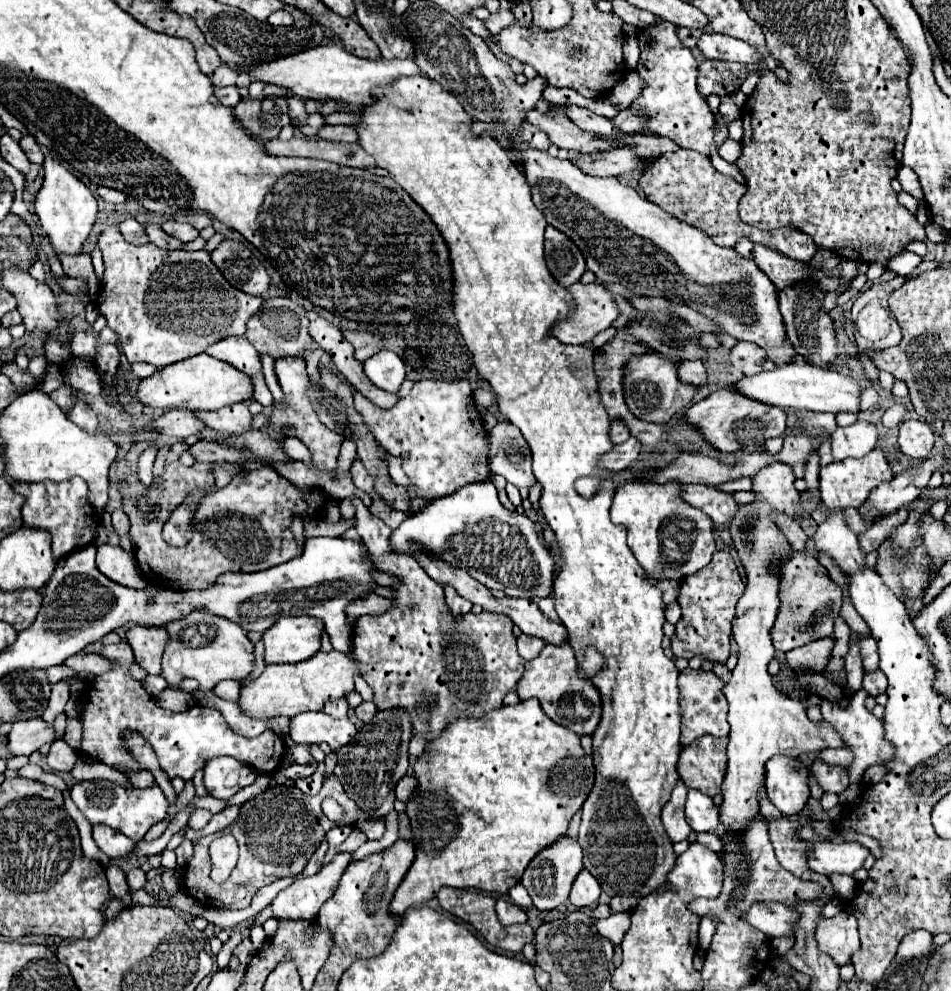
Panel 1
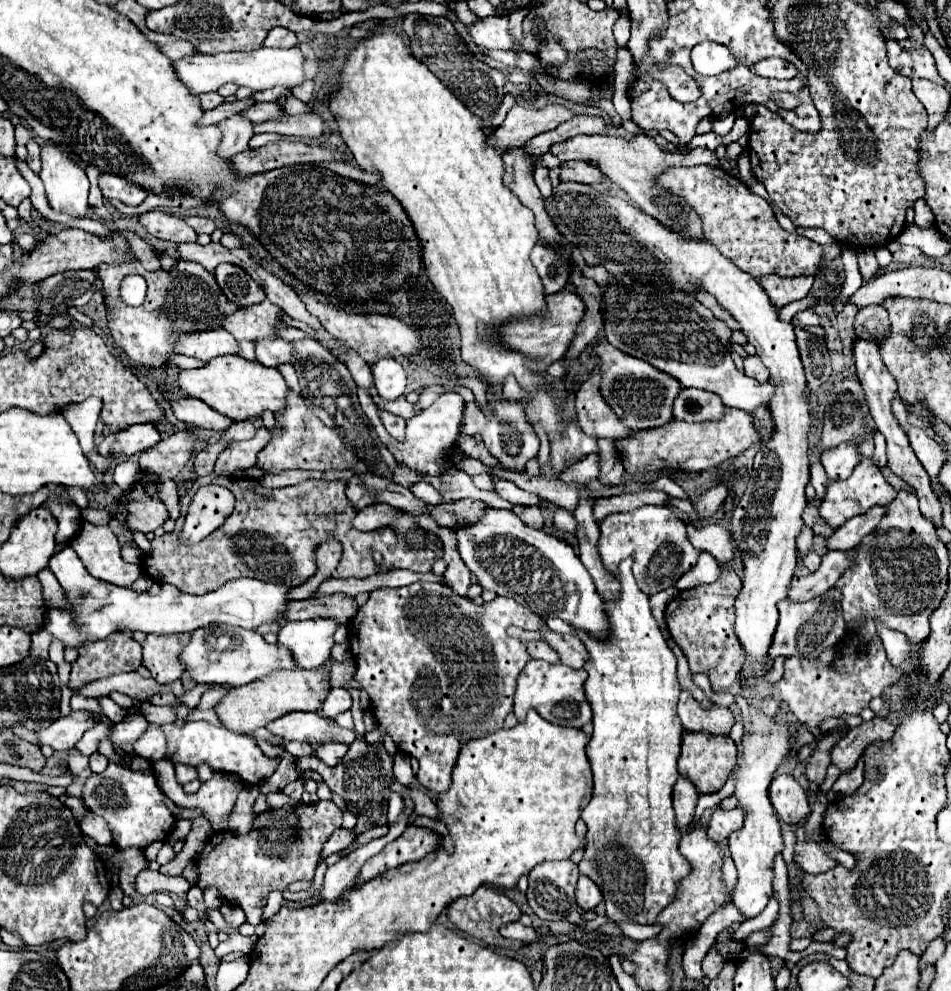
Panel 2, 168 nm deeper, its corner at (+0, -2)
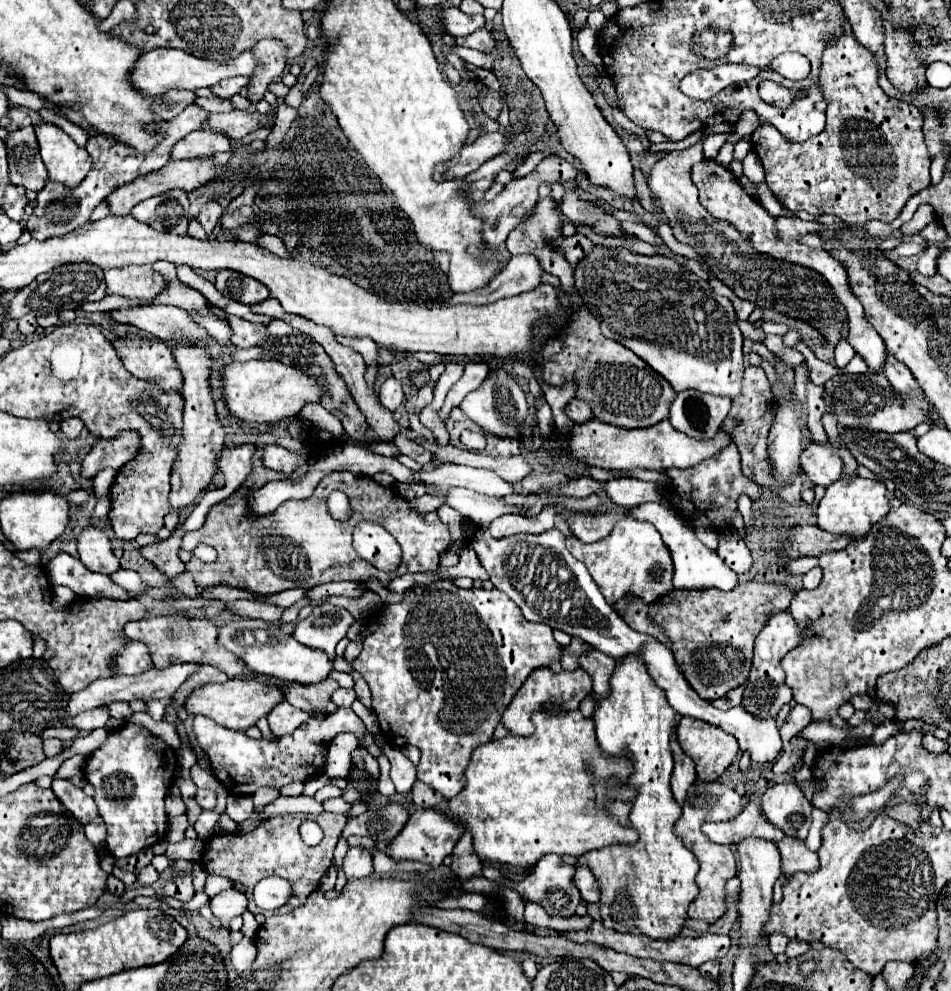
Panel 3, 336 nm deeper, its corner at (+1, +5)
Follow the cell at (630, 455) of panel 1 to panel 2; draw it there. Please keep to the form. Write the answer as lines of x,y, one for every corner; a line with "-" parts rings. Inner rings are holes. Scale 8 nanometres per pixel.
588,454
578,464
572,464
572,468
568,468
566,474
560,476
560,480
588,484
592,480
598,480
598,476
600,476
600,456
598,454

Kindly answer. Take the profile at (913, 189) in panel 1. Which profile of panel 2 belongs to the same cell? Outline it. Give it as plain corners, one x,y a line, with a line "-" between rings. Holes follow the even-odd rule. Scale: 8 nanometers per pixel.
920,198
914,202
914,212
916,212
916,218
914,222
920,226
920,228
932,228
934,226
934,216
932,216
932,210
928,208
926,200

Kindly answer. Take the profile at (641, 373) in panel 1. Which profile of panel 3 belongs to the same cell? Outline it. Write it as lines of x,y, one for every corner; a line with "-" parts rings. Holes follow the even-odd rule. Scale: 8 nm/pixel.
583,305
573,309
567,329
539,347
535,361
541,367
545,383
561,387
577,381
575,397
591,405
593,417
623,429
643,429
667,419
671,401
675,401
677,395
673,387
645,361
633,355
633,351
603,337
599,321

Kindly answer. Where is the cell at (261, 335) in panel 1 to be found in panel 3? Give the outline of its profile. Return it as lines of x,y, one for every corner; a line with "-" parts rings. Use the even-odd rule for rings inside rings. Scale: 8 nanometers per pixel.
159,261
159,263
153,263
153,269
167,279
167,289
163,289
161,297
155,299
155,303
175,305
175,307
181,307
181,309
187,309
187,311
193,309
193,311
209,311
209,313
213,313
213,305
209,305
199,291
183,285
177,279
175,265
171,265
167,261

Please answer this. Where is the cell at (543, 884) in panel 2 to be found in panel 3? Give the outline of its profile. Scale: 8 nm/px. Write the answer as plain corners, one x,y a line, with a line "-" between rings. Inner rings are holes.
545,855
537,861
535,869
519,883
504,880
503,884
508,885
517,891
519,895
523,895
527,901
535,901
539,903
547,913
551,915
561,915
561,917
569,917
575,913
577,905
581,903
581,895
579,889
573,883
573,875
575,875
575,867
565,865
561,861
559,855

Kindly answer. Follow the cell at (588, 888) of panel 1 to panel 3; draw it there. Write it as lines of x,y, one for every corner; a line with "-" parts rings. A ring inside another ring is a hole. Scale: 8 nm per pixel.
577,867
575,871
575,885
581,891
581,897
585,903
597,903
599,901
599,881
595,881
595,875
587,867

